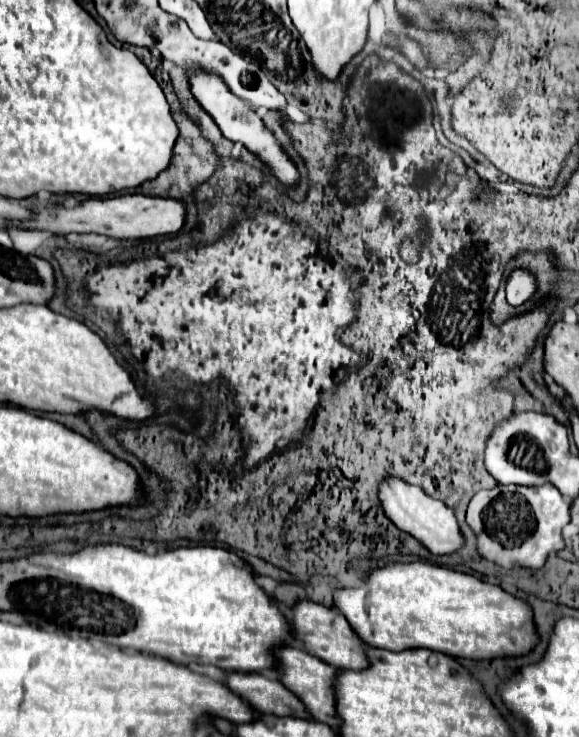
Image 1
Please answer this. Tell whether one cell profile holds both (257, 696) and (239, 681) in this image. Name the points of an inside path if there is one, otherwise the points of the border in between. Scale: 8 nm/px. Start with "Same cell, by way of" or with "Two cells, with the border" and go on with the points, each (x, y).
Same cell, by way of (246, 693)

